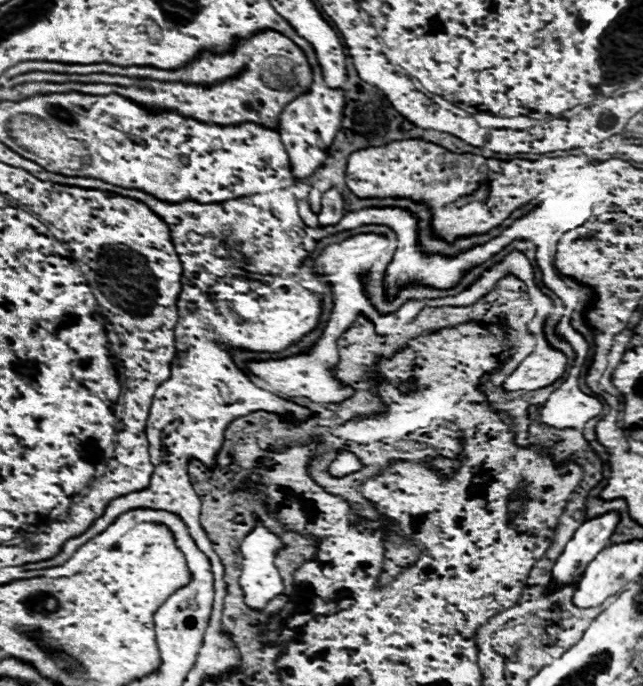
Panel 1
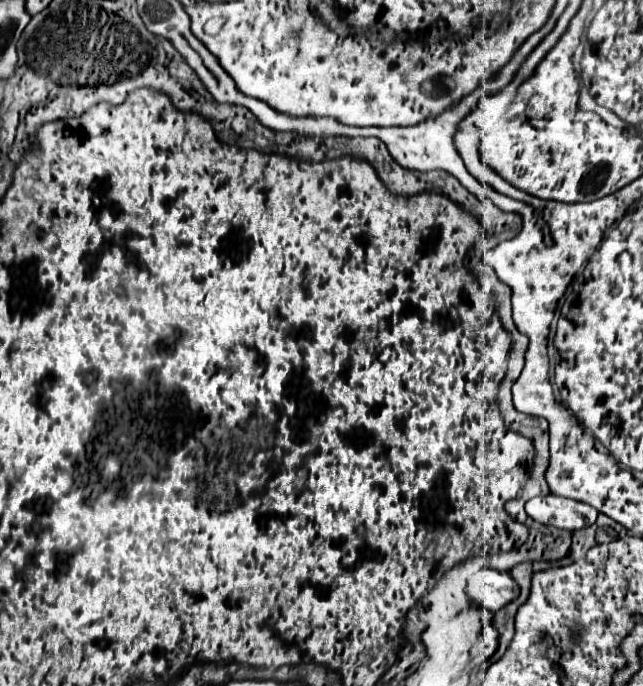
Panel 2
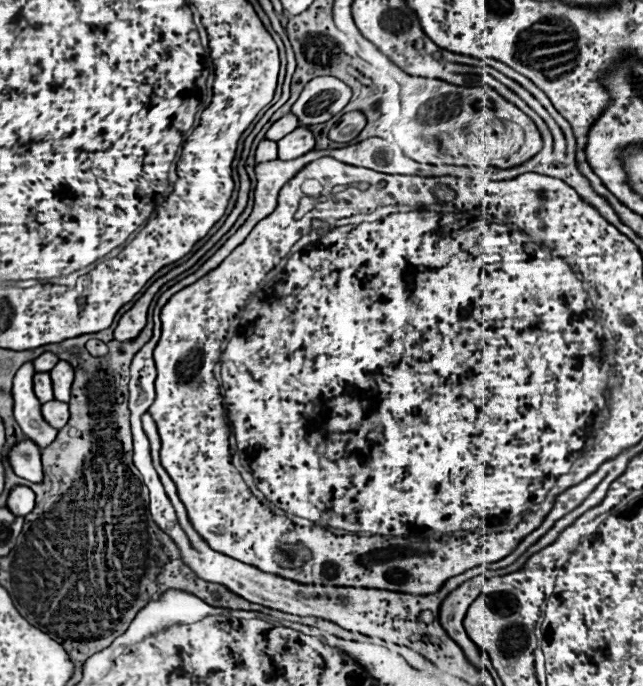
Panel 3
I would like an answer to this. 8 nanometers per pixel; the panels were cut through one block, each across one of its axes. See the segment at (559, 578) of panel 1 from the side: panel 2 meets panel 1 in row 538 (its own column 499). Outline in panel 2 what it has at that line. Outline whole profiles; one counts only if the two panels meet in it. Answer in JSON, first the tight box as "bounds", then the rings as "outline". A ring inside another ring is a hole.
{"bounds":[466,568,520,612],"outline":[[[482,568],[468,582],[466,592],[474,604],[480,604],[490,612],[498,612],[502,606],[506,606],[520,594],[520,586],[510,572]]]}

